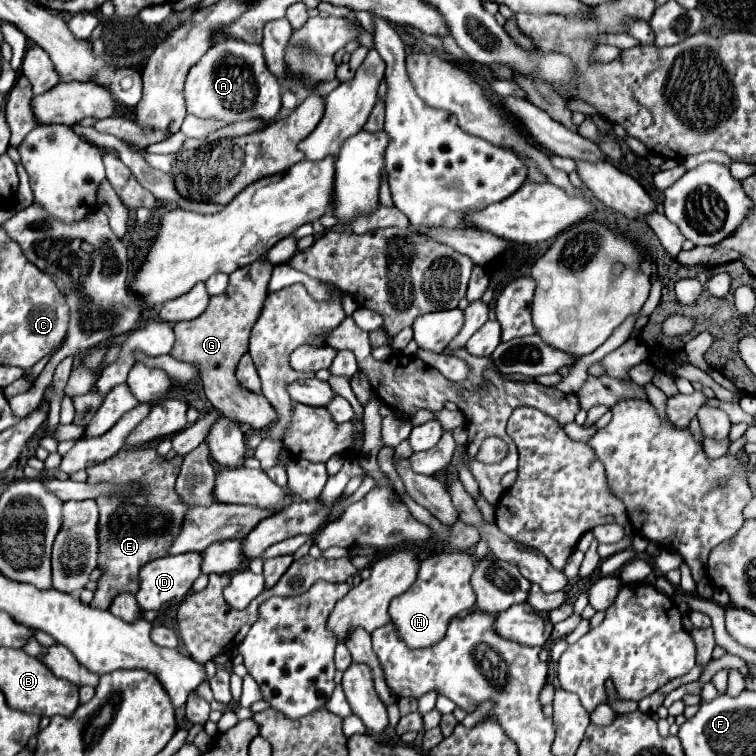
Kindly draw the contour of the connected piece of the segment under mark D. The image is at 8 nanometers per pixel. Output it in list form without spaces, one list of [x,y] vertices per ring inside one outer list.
[[[188,552],[178,556],[164,556],[158,560],[152,560],[140,570],[140,588],[136,592],[138,606],[142,610],[164,610],[166,606],[180,604],[182,598],[190,592],[194,580],[200,576],[200,554]]]

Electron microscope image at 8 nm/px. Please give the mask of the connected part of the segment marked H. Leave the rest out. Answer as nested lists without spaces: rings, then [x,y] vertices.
[[[440,552],[440,554],[434,554],[426,560],[420,562],[420,568],[418,568],[418,578],[416,582],[400,596],[396,596],[392,602],[390,602],[390,618],[392,618],[392,624],[396,626],[396,634],[400,636],[400,640],[410,648],[410,650],[418,650],[418,648],[430,648],[430,644],[438,644],[444,636],[446,636],[446,630],[448,630],[448,622],[458,616],[462,610],[470,610],[474,608],[474,590],[470,586],[470,576],[474,572],[474,564],[476,560],[468,554],[468,552]]]

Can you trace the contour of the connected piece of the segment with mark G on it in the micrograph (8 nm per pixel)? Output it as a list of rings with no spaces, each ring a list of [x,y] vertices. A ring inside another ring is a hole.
[[[262,256],[260,260],[232,272],[226,292],[222,292],[220,296],[212,296],[204,314],[200,314],[192,322],[174,324],[176,344],[170,352],[170,356],[184,362],[196,360],[196,364],[200,366],[200,378],[204,384],[206,398],[212,402],[212,406],[218,408],[226,418],[246,422],[254,430],[268,428],[268,424],[276,420],[276,410],[272,408],[272,404],[268,404],[264,394],[248,392],[248,388],[244,388],[236,380],[234,372],[242,354],[248,352],[248,336],[268,296],[272,268],[274,264],[268,262],[266,256]]]

